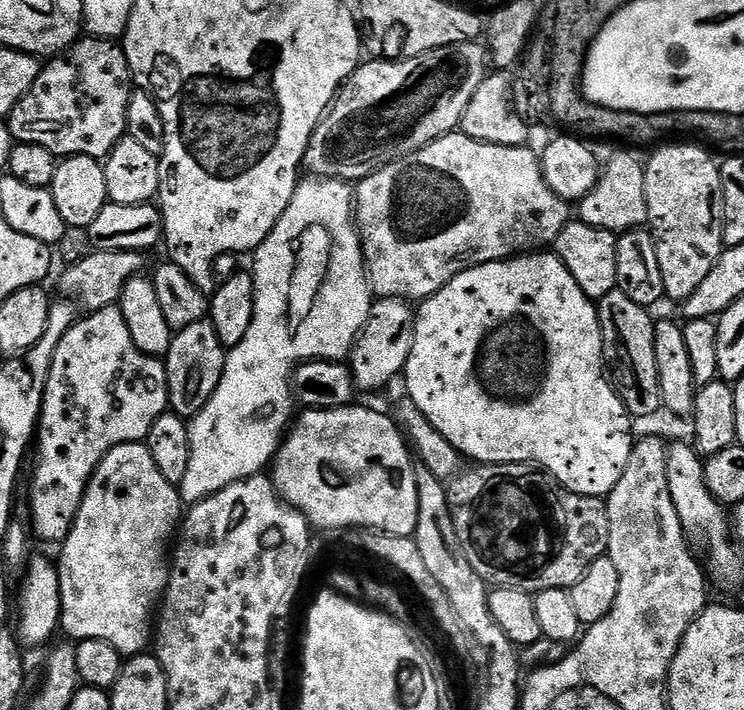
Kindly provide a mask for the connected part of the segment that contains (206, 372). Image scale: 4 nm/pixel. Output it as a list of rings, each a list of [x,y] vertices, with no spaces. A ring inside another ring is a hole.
[[[205,318],[175,333],[166,357],[168,370],[168,406],[177,416],[197,416],[214,394],[222,378],[226,350],[214,330],[211,319]]]

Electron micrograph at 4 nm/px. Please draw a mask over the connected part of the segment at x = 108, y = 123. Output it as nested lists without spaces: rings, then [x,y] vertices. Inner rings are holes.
[[[81,38],[67,52],[49,59],[43,65],[30,90],[15,104],[6,117],[13,141],[46,146],[58,158],[89,156],[103,161],[126,135],[126,106],[134,91],[132,71],[123,47],[116,40]]]

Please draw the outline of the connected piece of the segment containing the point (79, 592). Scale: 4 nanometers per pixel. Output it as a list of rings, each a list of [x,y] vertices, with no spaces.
[[[147,443],[123,444],[117,448],[111,448],[106,454],[106,458],[102,458],[102,462],[96,468],[92,481],[89,482],[88,489],[84,492],[80,509],[76,511],[76,517],[72,519],[72,528],[68,531],[68,536],[62,541],[62,547],[59,549],[59,551],[61,550],[60,560],[58,559],[60,569],[60,628],[63,631],[68,631],[73,636],[73,638],[71,637],[73,641],[102,638],[102,642],[110,642],[110,646],[117,648],[121,656],[125,658],[141,655],[147,649],[144,648],[147,644],[149,647],[154,636],[154,613],[161,603],[164,589],[168,587],[170,541],[173,539],[181,520],[182,501],[177,485],[166,482],[166,478],[162,478],[158,466],[154,466],[154,458],[150,458]]]

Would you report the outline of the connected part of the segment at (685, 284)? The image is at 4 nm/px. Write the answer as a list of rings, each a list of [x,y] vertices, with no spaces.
[[[696,142],[688,143],[692,144],[665,143],[660,146],[665,148],[657,147],[657,152],[644,164],[647,227],[658,250],[664,295],[669,301],[676,302],[683,302],[698,290],[698,286],[702,286],[706,274],[714,270],[725,250],[720,164],[707,152],[707,147]]]

